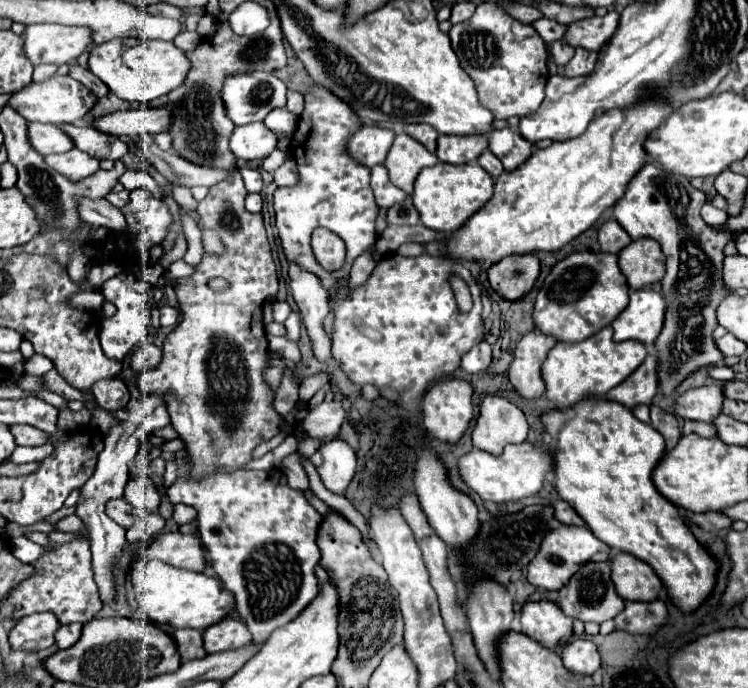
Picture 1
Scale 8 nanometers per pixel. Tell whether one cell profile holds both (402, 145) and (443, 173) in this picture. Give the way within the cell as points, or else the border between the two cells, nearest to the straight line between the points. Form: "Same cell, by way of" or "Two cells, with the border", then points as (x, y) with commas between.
Two cells, with the border (411, 196), (421, 170), (426, 169), (426, 167), (435, 166), (438, 161)

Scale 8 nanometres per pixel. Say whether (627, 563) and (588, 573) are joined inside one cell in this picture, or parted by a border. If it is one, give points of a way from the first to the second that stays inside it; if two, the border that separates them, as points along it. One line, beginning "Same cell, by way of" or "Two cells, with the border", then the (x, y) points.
Two cells, with the border (610, 561), (611, 578), (614, 579), (615, 588), (618, 590), (619, 596), (621, 596), (623, 600), (627, 600)

